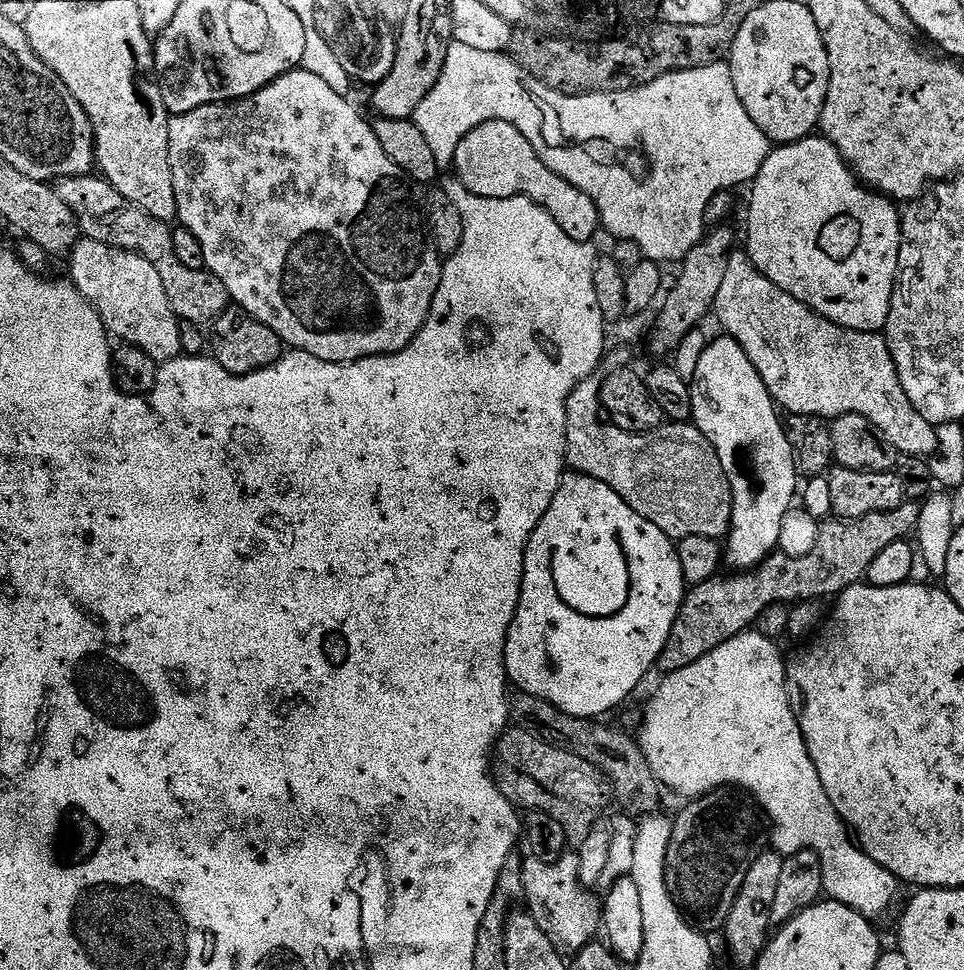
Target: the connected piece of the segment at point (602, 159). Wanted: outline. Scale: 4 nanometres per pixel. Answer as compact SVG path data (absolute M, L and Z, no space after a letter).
M453 42L446 54L446 66L442 70L442 78L438 78L438 82L430 90L430 94L426 94L422 106L418 106L414 119L418 130L422 130L422 134L426 137L426 142L430 145L434 158L441 166L447 165L447 160L449 163L450 154L456 153L458 142L466 134L470 134L470 130L484 125L488 120L510 122L510 126L515 126L522 133L522 138L526 138L526 142L530 142L530 146L534 146L538 158L542 162L546 162L546 166L550 166L550 170L554 170L559 176L566 178L566 182L570 182L570 186L578 186L578 190L582 190L582 194L590 194L594 206L598 206L600 222L605 233L608 231L616 240L629 239L631 242L636 242L641 247L641 254L644 258L657 262L665 262L664 260L679 262L686 254L690 254L690 250L694 250L694 246L698 246L698 242L703 240L706 235L704 211L710 203L710 198L714 198L714 194L725 190L736 190L739 184L751 185L752 181L756 179L758 170L762 170L762 162L766 162L770 151L770 142L766 138L766 134L762 134L762 130L758 130L758 126L754 126L754 118L750 118L750 114L746 114L746 106L742 106L742 102L738 98L738 90L734 90L732 65L728 62L662 74L662 78L654 78L654 82L650 82L646 86L631 88L625 92L595 92L585 96L567 96L542 85L542 82L527 74L526 70L522 70L522 66L518 66L512 61L511 56L503 52L486 53Z

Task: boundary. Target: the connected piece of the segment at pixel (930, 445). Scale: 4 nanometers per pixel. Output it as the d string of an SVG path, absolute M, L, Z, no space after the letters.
M736 250L728 257L726 274L722 277L722 286L718 289L718 298L714 305L714 317L723 331L733 336L746 350L746 358L754 362L754 370L766 382L772 399L785 413L797 416L819 416L835 418L846 414L858 414L866 418L896 448L897 453L905 456L929 457L937 446L936 429L914 406L898 382L898 370L894 358L888 349L887 339L879 332L855 332L849 328L830 322L825 316L819 316L810 310L798 298L786 294L782 286L774 286L752 265L747 251Z

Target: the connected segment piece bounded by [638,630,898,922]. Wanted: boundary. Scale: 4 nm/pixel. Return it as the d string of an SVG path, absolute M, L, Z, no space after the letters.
M749 630L738 634L734 638L730 638L726 642L722 642L722 646L718 646L714 650L710 650L710 654L698 658L698 662L690 662L690 666L682 666L682 670L667 673L667 675L663 677L664 681L661 682L660 689L656 692L656 700L650 701L648 709L644 712L644 725L640 728L640 736L638 735L640 749L646 758L646 762L650 766L652 775L656 777L657 781L659 781L667 791L669 788L670 791L677 792L680 796L688 796L684 798L707 796L715 792L717 788L725 786L735 786L737 789L747 792L749 797L758 805L759 811L763 813L767 823L770 825L770 840L772 836L771 847L775 849L775 851L779 852L780 855L785 858L809 850L816 852L822 862L824 896L830 900L837 900L842 906L850 906L850 910L862 914L867 920L873 922L877 921L877 917L886 915L888 907L895 902L898 881L894 873L883 868L878 862L874 862L874 858L867 856L863 848L861 848L859 843L854 839L853 833L850 831L848 825L837 816L834 806L822 786L821 779L818 778L818 772L808 753L806 742L802 738L797 709L793 706L788 697L786 656L780 653L779 646L780 644L777 643L777 641L764 637L755 630Z

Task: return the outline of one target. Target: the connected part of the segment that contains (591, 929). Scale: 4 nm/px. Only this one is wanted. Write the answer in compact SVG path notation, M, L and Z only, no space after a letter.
M569 850L557 860L539 860L537 856L529 855L522 864L522 882L524 883L524 899L527 911L531 912L534 922L550 938L550 942L561 954L575 954L587 944L597 939L602 928L602 900L595 896L591 887L585 887L579 878L579 858L575 851Z

